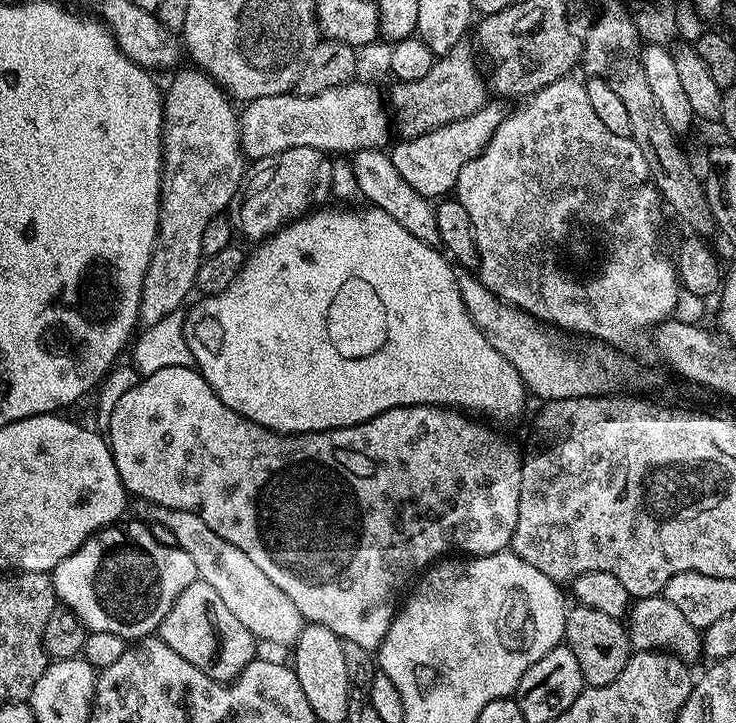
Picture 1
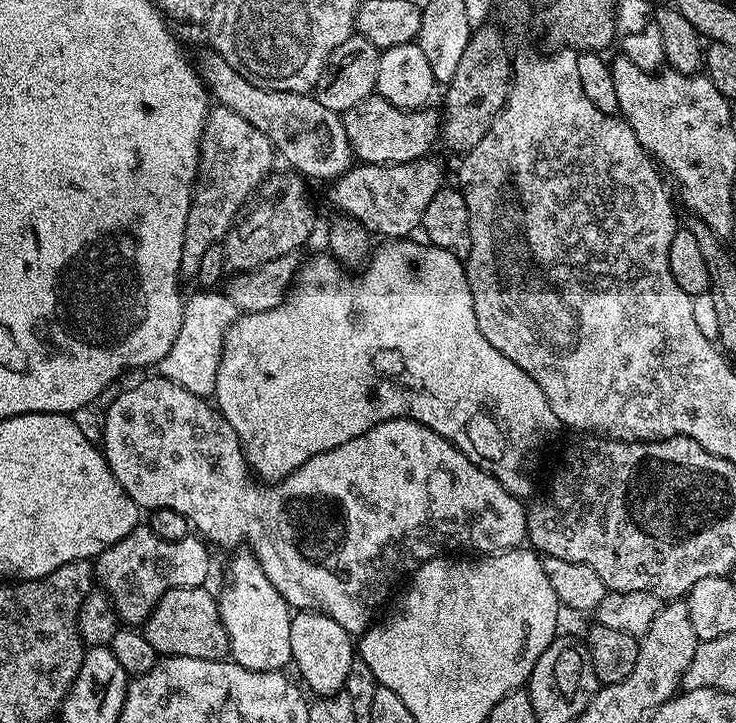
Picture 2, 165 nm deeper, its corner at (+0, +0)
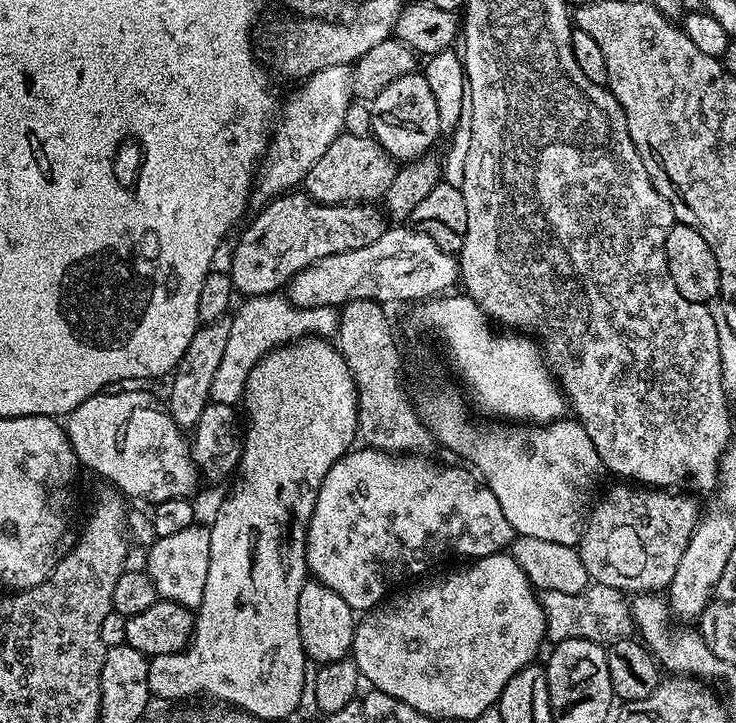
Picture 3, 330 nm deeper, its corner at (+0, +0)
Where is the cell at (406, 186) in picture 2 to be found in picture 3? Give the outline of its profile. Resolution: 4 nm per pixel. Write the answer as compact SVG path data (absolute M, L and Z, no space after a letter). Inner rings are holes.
M302 190L283 193L267 204L243 232L228 266L233 289L244 298L279 293L302 269L330 254L370 246L386 227L385 215L375 205L323 205Z

